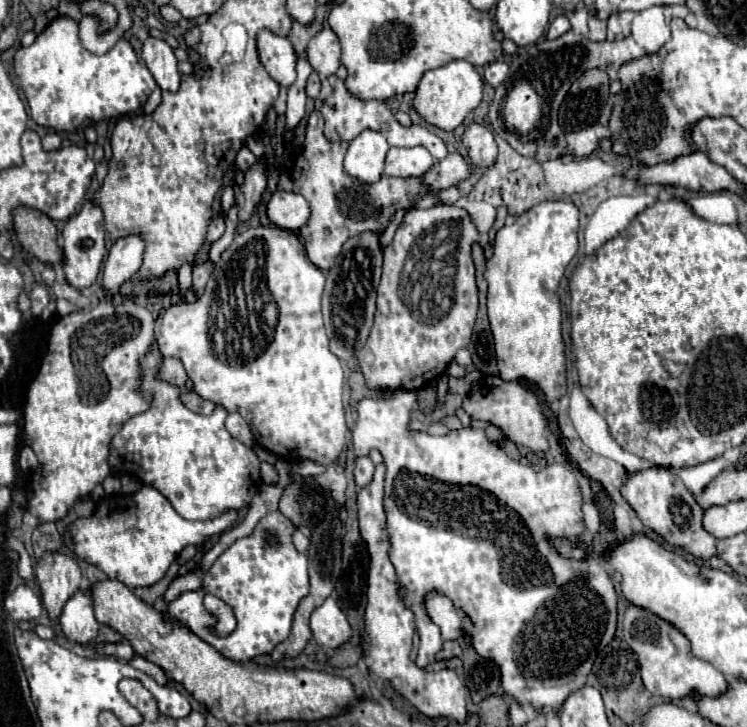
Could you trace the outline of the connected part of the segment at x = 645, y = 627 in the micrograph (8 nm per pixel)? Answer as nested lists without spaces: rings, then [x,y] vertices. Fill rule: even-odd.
[[[629,605],[623,617],[623,635],[627,645],[639,655],[639,667],[641,677],[653,695],[665,697],[665,699],[683,699],[683,697],[719,697],[727,691],[729,681],[721,671],[717,671],[709,661],[699,659],[691,653],[689,639],[671,623],[657,617],[655,613]]]

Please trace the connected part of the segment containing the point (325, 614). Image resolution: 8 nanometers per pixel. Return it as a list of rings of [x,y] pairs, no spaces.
[[[327,597],[325,603],[311,613],[309,625],[315,643],[331,649],[343,645],[351,635],[351,625],[347,623],[347,617],[337,607],[337,601],[333,597]]]

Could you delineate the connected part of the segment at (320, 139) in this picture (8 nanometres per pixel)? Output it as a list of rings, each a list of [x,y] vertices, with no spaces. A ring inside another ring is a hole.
[[[319,111],[309,115],[305,147],[293,169],[293,191],[305,195],[311,205],[311,219],[299,231],[305,241],[307,255],[313,265],[327,271],[339,255],[343,243],[363,231],[385,231],[389,219],[399,207],[411,207],[427,193],[427,187],[417,179],[399,179],[383,175],[377,183],[361,183],[343,171],[347,143],[331,143],[323,135],[323,119]]]

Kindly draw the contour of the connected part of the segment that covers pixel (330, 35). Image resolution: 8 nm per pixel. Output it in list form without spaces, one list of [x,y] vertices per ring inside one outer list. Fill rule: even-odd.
[[[325,27],[319,35],[315,35],[307,45],[307,59],[311,67],[319,73],[321,79],[333,75],[341,65],[341,45],[339,37]]]

